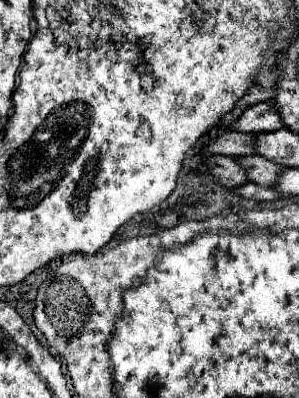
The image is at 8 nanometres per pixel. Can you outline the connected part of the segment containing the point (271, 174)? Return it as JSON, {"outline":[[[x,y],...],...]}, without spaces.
{"outline":[[[257,154],[241,156],[241,158],[235,158],[235,160],[245,168],[245,174],[247,174],[249,182],[271,188],[279,178],[281,166],[277,166],[277,164],[273,164],[273,162],[265,160],[265,158],[259,158]]]}

